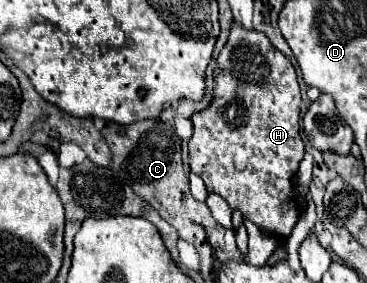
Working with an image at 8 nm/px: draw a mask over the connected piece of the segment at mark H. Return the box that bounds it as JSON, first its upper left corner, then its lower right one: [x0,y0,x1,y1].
[189,23,305,237]

